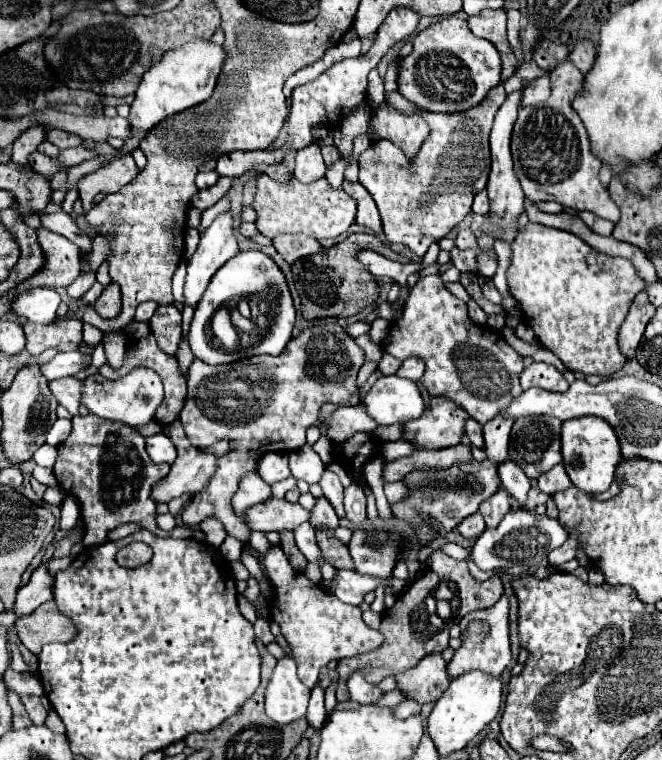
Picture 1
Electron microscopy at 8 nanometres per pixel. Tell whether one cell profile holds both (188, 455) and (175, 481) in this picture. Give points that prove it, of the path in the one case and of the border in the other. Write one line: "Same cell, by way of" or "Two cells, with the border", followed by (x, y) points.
Same cell, by way of (181, 469)

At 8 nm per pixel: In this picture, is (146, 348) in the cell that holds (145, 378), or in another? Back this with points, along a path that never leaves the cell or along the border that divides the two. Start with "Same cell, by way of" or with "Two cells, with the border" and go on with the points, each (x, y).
Two cells, with the border (106, 377), (110, 380), (120, 379), (138, 366), (148, 367), (155, 371), (161, 378), (165, 389), (165, 399), (159, 405), (155, 417)

